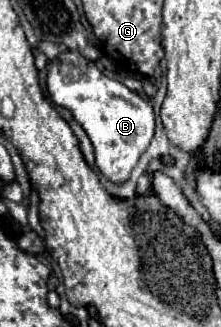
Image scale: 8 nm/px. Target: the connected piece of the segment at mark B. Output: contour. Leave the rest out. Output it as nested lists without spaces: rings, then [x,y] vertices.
[[[67,49],[61,51],[53,61],[49,61],[47,67],[47,91],[51,95],[51,101],[57,107],[69,109],[73,119],[85,129],[85,133],[89,135],[93,149],[95,149],[95,165],[99,167],[99,171],[115,185],[123,185],[131,171],[135,169],[141,153],[149,147],[151,139],[153,139],[153,131],[155,131],[155,111],[149,99],[143,99],[141,95],[137,95],[135,91],[127,89],[123,83],[107,77],[95,61],[87,61],[79,51],[75,49]]]

